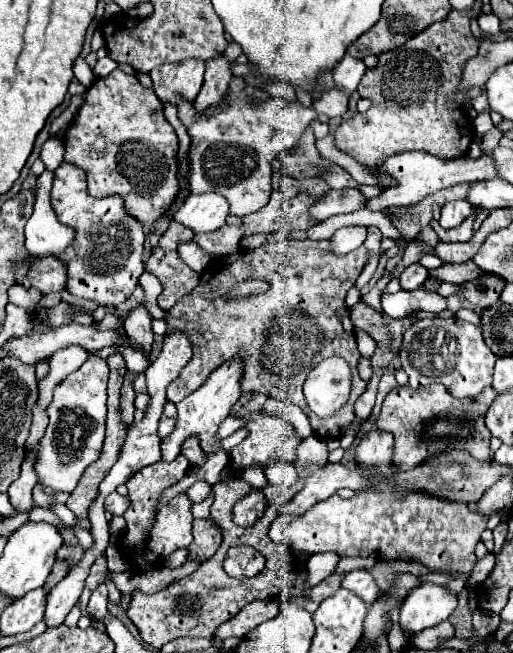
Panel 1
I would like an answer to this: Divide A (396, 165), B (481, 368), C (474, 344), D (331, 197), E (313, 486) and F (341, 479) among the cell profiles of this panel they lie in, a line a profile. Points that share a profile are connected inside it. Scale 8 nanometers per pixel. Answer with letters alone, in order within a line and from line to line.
A
B C
D
E F

